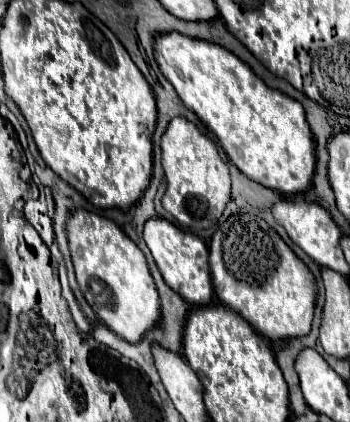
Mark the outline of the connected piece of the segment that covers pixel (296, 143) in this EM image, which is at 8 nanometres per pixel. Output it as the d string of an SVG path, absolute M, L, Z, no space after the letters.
M163 33L163 37L155 37L155 61L167 81L175 87L179 99L215 133L223 151L229 155L231 163L243 171L243 175L283 195L303 193L309 187L315 171L315 143L299 101L281 91L269 89L263 79L249 69L249 65L221 45L199 41L183 33Z

